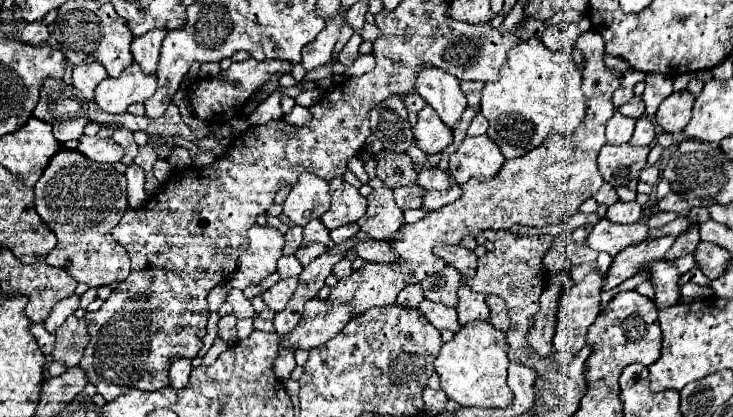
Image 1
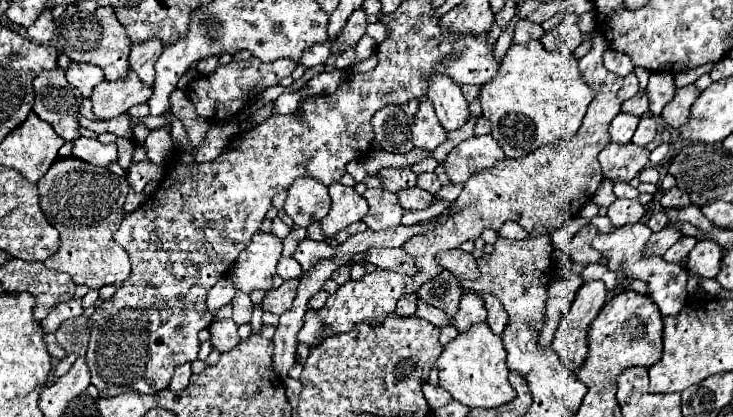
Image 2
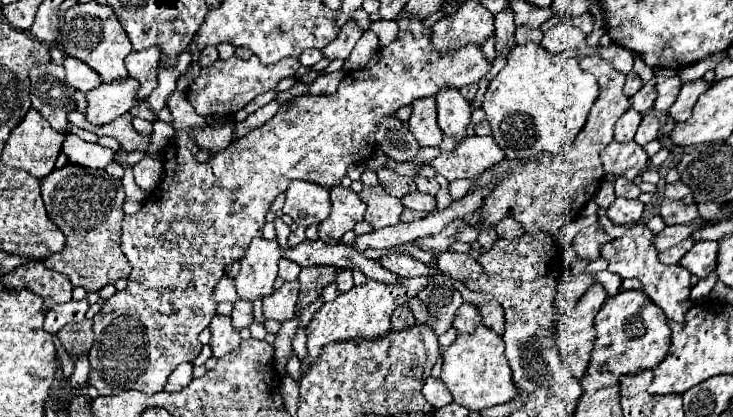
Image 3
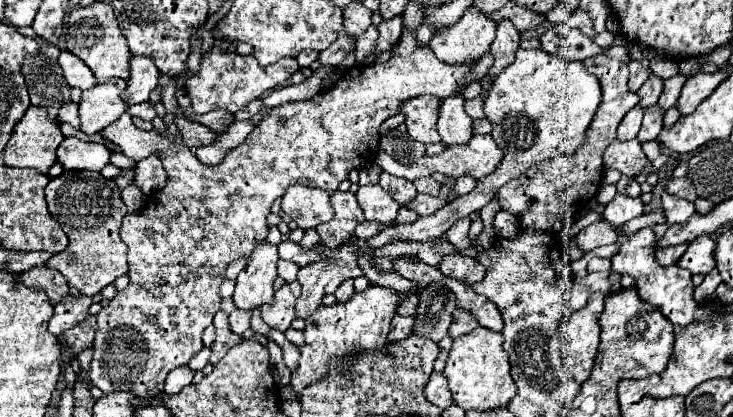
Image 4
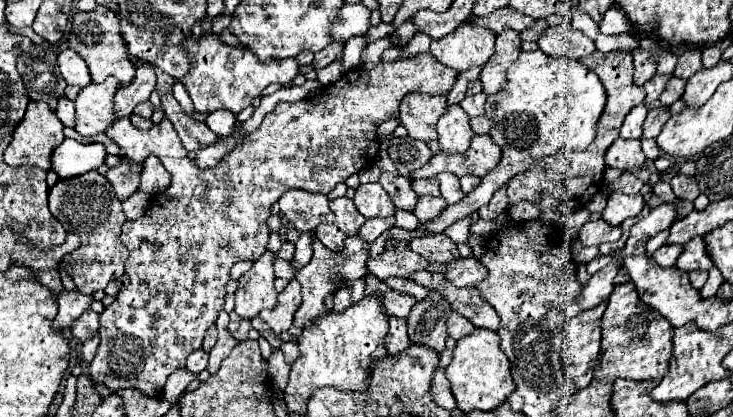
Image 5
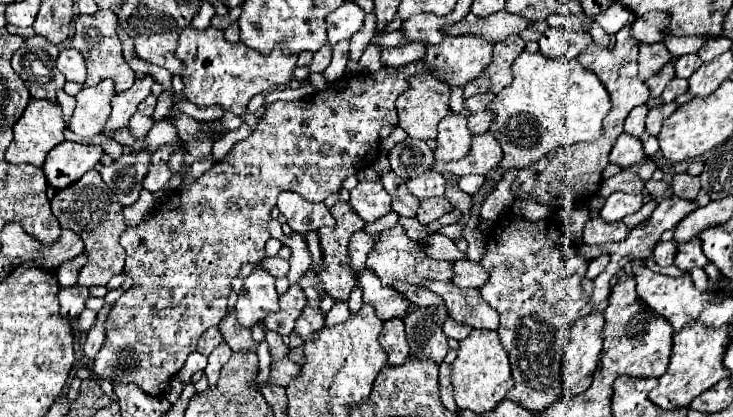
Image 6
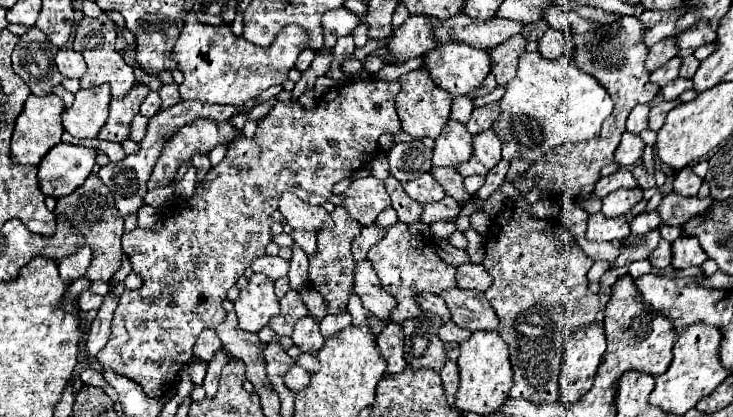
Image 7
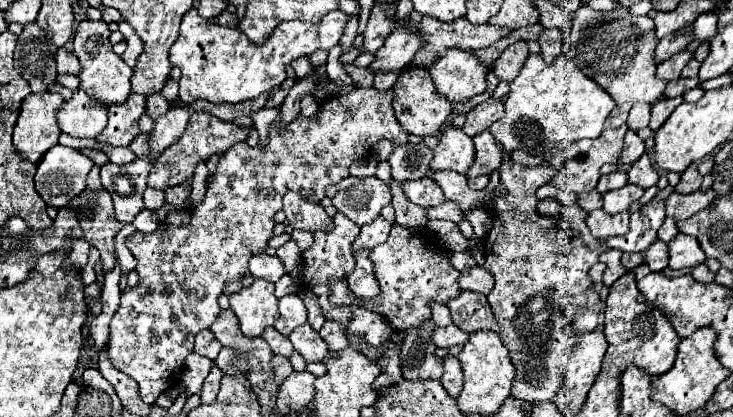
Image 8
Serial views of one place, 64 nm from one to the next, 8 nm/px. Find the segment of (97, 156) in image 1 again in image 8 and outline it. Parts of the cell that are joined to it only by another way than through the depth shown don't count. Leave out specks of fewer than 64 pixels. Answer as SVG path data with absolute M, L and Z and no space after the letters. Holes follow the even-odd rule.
M56 144L38 162L36 192L54 208L64 208L72 196L86 188L86 176L94 162L76 148Z

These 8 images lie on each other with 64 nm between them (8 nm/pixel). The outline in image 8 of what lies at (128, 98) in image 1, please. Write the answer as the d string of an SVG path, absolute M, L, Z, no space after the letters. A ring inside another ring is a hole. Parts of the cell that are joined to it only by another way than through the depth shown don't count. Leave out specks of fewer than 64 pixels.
M76 90L72 100L64 102L58 112L58 126L74 138L96 138L106 126L106 104L96 102L84 90Z

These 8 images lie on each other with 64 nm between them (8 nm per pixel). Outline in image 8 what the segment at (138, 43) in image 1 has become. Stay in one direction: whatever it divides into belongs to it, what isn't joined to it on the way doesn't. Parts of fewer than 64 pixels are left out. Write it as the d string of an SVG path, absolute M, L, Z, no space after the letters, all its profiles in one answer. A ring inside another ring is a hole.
M130 94L124 104L108 106L108 126L96 136L98 142L128 146L138 136L138 118L144 114L146 96Z

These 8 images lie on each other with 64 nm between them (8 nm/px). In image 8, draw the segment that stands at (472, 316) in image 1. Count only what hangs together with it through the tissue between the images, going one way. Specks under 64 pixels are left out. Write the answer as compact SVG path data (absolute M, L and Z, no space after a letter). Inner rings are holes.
M450 324L446 328L436 328L432 340L438 348L450 348L454 344L464 344L468 340L468 334L462 332L456 324Z

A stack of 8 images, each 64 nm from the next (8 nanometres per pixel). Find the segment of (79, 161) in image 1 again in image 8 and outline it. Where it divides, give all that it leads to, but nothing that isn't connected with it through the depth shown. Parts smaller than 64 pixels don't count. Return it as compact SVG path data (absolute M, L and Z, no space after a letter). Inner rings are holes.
M84 188L80 196L72 198L68 208L76 212L78 224L84 230L84 238L90 246L98 248L102 258L102 272L108 274L116 266L114 238L122 224L114 216L112 196L108 190Z

